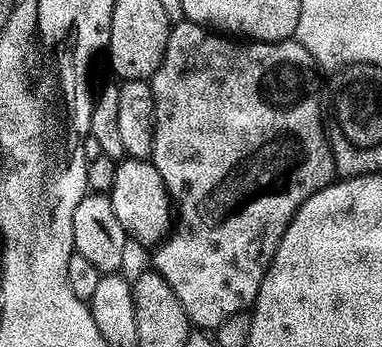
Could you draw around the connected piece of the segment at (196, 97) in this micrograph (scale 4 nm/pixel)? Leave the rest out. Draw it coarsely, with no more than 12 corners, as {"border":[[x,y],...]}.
{"border":[[169,30],[152,268],[213,331],[337,168],[317,58]]}

